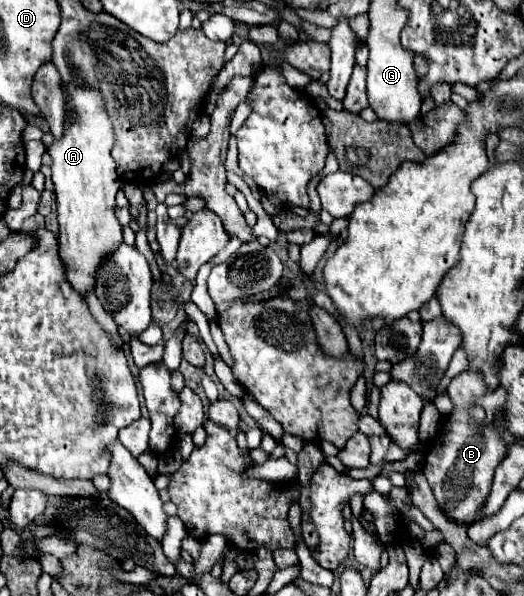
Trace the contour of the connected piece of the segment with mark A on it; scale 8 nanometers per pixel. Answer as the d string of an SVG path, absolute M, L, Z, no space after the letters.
M63 87L67 99L71 101L75 109L75 123L67 125L63 131L63 137L55 141L49 147L49 155L53 157L53 183L55 183L55 199L57 199L57 219L59 219L59 259L65 269L65 277L69 285L85 299L89 291L95 287L95 275L101 267L101 263L117 251L117 247L123 243L121 235L121 223L115 217L115 195L121 187L121 181L115 173L115 161L111 157L113 149L113 125L109 123L109 117L105 115L105 105L99 91L93 89L81 89L81 87Z

